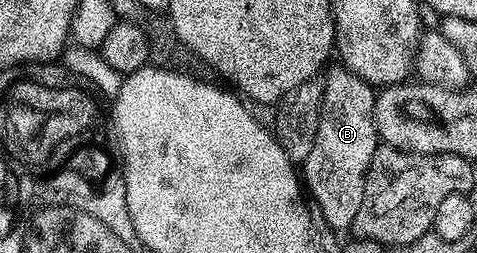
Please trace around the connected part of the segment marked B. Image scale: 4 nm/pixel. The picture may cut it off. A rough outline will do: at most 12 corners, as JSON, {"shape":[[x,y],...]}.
{"shape":[[324,75],[303,182],[322,220],[348,231],[379,145],[374,87]]}

